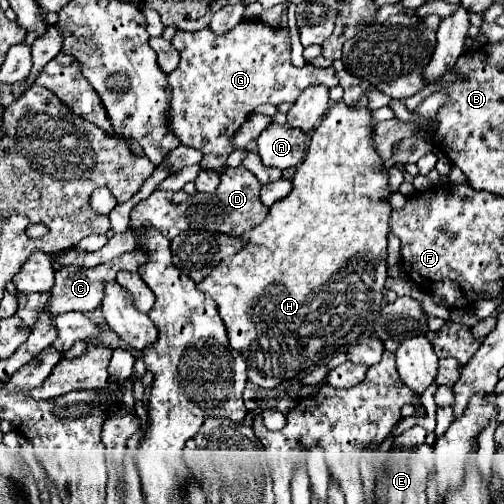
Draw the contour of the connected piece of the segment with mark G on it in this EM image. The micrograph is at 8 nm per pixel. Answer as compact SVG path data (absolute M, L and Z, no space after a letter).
M242 20L230 32L214 34L210 28L198 32L178 30L172 38L172 46L180 52L180 64L174 72L168 74L168 84L172 88L168 126L178 136L180 144L188 144L202 152L200 166L204 170L222 172L226 158L234 152L232 140L242 122L260 106L260 104L282 104L294 102L300 92L312 84L324 84L328 88L338 86L334 68L316 68L306 62L302 68L296 68L290 60L290 28L272 28L262 20Z

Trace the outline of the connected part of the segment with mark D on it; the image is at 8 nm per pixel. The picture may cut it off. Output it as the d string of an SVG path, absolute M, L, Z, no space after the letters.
M240 164L236 168L222 172L220 186L216 188L214 194L198 192L198 194L190 196L184 190L180 190L180 192L160 192L160 190L152 192L152 196L148 196L146 200L142 200L134 206L134 210L130 214L130 224L138 236L140 236L140 232L144 232L144 226L152 226L170 240L188 228L240 236L240 234L252 230L254 226L258 226L268 214L268 208L262 206L258 192L260 192L258 178L248 168L244 168Z

